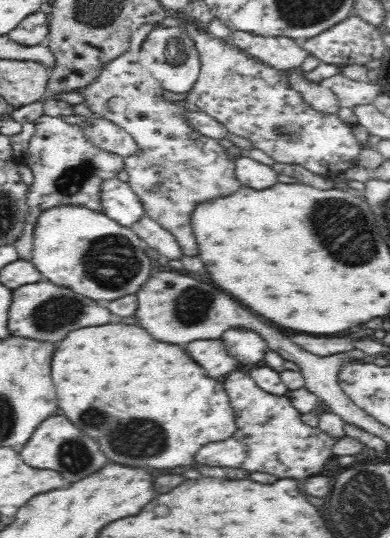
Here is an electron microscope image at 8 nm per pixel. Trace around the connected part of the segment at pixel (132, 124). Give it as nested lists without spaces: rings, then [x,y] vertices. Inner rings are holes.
[[[155,23],[142,25],[128,39],[128,51],[114,61],[110,61],[102,75],[92,85],[80,88],[84,104],[94,114],[112,121],[126,130],[142,148],[140,155],[125,158],[128,184],[142,199],[145,215],[159,223],[176,237],[184,255],[198,255],[198,243],[192,229],[194,209],[204,201],[214,201],[236,193],[242,186],[235,179],[234,163],[230,163],[222,147],[213,139],[202,137],[181,117],[186,110],[182,104],[163,99],[165,90],[142,65],[140,51],[146,37],[157,27]],[[212,141],[212,161],[202,159],[210,151]]]

